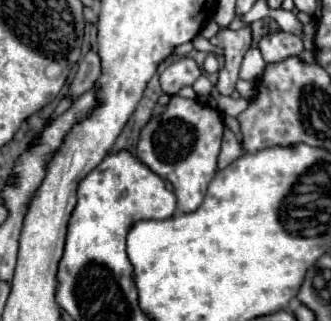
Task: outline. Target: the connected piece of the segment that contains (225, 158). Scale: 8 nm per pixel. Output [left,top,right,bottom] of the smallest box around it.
[219,128,243,168]

